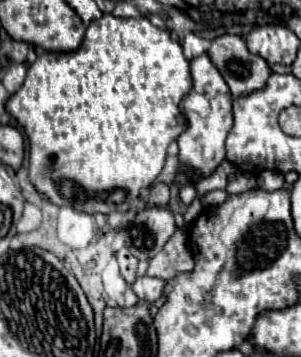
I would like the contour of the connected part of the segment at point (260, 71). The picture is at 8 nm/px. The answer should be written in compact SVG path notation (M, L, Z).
M222 35L212 39L208 57L218 67L234 97L262 89L272 73L262 57L248 51L240 35Z

